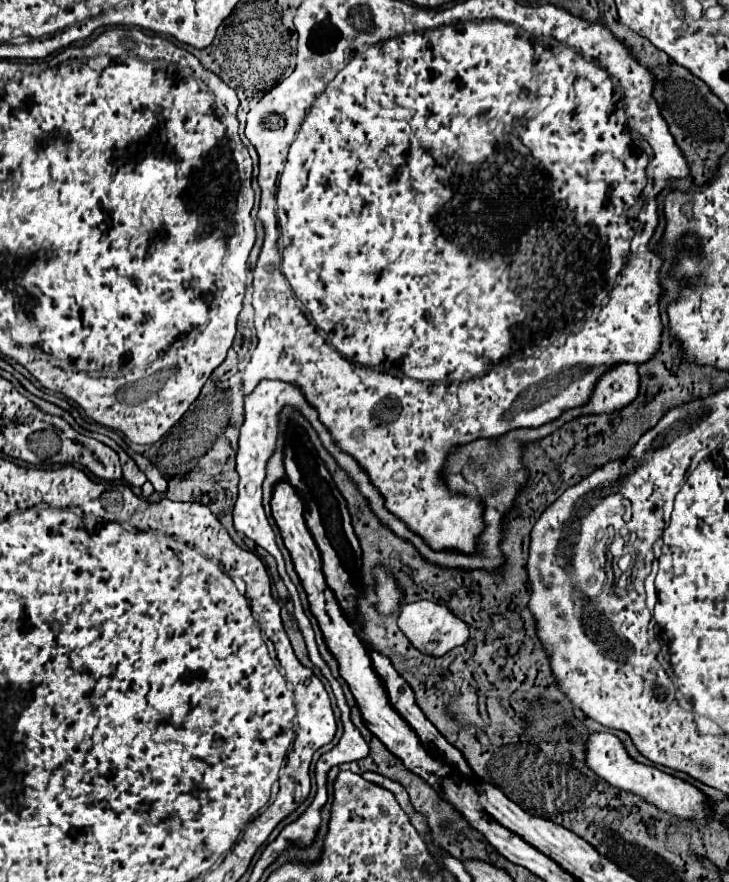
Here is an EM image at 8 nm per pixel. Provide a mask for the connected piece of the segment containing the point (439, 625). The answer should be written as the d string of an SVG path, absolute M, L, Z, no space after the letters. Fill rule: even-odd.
M434 601L406 603L398 617L398 627L402 629L402 633L410 639L410 643L416 649L420 649L422 653L428 653L428 655L436 655L436 657L448 653L450 649L454 649L458 645L464 645L464 641L468 641L468 637L470 637L470 625L466 621L462 621L446 605L440 605Z

